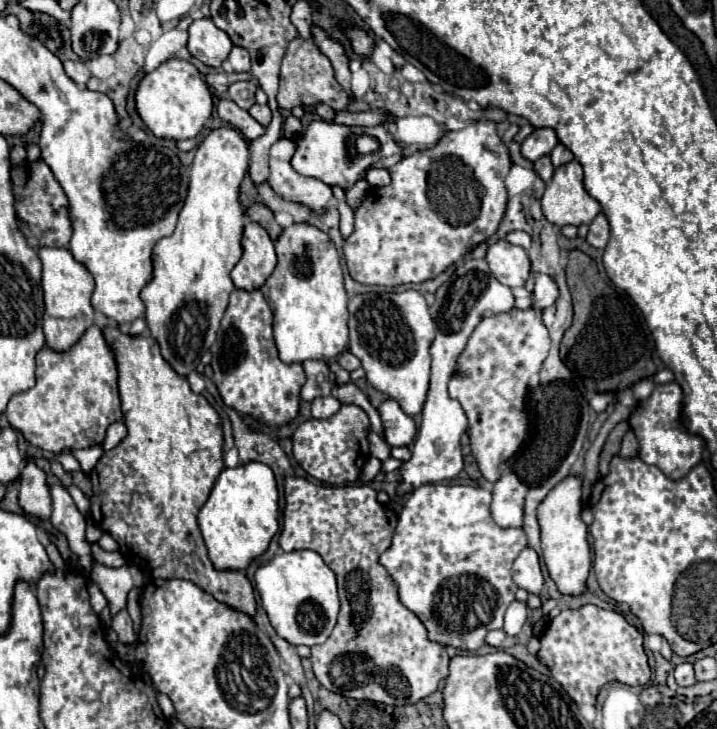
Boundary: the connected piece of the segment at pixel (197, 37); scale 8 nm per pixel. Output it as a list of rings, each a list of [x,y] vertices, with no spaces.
[[[201,18],[195,20],[189,26],[189,52],[199,58],[201,62],[205,62],[207,66],[219,68],[221,62],[227,58],[229,50],[231,50],[231,40],[229,36],[219,30],[211,18]]]

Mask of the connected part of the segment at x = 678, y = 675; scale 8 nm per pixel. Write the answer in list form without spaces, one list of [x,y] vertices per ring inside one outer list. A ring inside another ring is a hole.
[[[683,662],[683,664],[677,664],[675,666],[675,680],[679,686],[691,686],[695,684],[695,674],[693,674],[693,664],[689,662]]]

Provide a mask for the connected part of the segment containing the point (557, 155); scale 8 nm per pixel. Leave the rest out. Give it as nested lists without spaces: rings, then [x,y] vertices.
[[[557,144],[557,146],[553,148],[553,152],[551,152],[551,162],[553,162],[555,168],[557,168],[557,166],[563,166],[565,162],[571,162],[573,158],[575,158],[573,152],[567,150],[563,144]]]

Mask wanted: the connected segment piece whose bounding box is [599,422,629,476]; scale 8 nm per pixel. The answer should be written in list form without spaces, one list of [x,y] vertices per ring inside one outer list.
[[[619,422],[613,432],[609,434],[607,442],[605,442],[605,448],[601,452],[601,458],[599,458],[599,470],[601,470],[601,476],[609,474],[609,462],[613,460],[615,454],[619,454],[619,448],[621,448],[621,440],[625,436],[625,432],[629,430],[629,424],[627,422]]]

